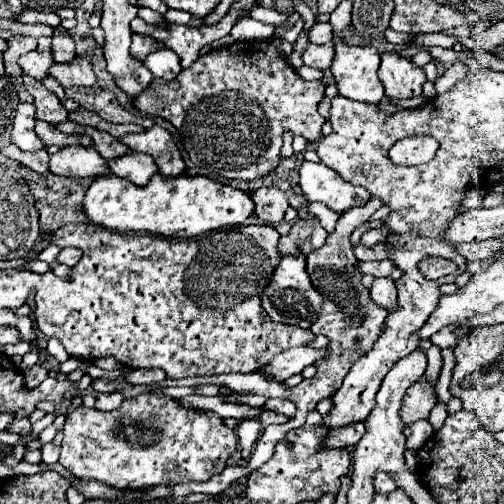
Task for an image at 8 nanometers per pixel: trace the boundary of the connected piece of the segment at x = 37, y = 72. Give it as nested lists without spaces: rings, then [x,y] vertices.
[[[33,50],[33,52],[19,58],[21,70],[25,74],[33,76],[35,80],[43,80],[47,76],[47,68],[51,68],[51,64],[55,64],[55,62],[53,62],[53,56],[49,50],[45,50],[45,52]]]

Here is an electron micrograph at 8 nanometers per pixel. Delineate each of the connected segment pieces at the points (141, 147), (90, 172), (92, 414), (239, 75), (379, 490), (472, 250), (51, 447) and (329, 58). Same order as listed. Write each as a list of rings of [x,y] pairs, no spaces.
[[[153,124],[141,134],[125,134],[119,140],[129,150],[149,154],[155,160],[159,174],[163,176],[181,176],[185,170],[185,162],[181,158],[177,144],[173,142],[171,134],[159,124]]]
[[[67,146],[51,154],[49,172],[69,178],[95,178],[109,174],[109,168],[93,146]]]
[[[153,392],[127,398],[111,412],[97,412],[93,408],[79,406],[67,414],[63,434],[65,438],[61,444],[59,462],[75,476],[103,480],[115,488],[151,488],[159,482],[207,482],[213,474],[219,474],[227,466],[227,460],[237,446],[235,432],[229,430],[223,424],[223,418],[219,418],[215,412],[185,408],[175,398],[159,396]]]
[[[279,26],[271,40],[235,42],[199,56],[171,84],[154,79],[151,88],[133,102],[135,108],[143,114],[159,116],[177,128],[199,174],[215,180],[267,176],[279,166],[283,132],[317,142],[325,122],[317,112],[325,84],[321,80],[303,80],[279,54],[283,40],[277,34],[287,28]]]
[[[377,474],[373,480],[373,486],[375,486],[375,494],[387,494],[397,488],[395,482],[387,474]]]
[[[491,238],[491,240],[485,240],[485,242],[475,242],[475,244],[459,244],[457,250],[461,256],[465,256],[467,260],[489,260],[501,246],[501,240],[499,238]]]
[[[49,442],[49,444],[43,444],[41,452],[43,452],[43,462],[47,462],[49,466],[57,464],[57,460],[59,460],[59,446],[55,446],[53,442]]]
[[[307,44],[301,58],[305,66],[311,68],[319,68],[319,70],[327,70],[333,64],[333,56],[335,56],[335,44],[323,44],[323,46],[315,46],[315,44]]]

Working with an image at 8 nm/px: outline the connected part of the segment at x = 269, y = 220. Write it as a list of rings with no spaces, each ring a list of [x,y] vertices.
[[[277,188],[255,190],[253,192],[253,202],[255,202],[255,214],[269,226],[281,222],[285,210],[289,208],[287,196]]]

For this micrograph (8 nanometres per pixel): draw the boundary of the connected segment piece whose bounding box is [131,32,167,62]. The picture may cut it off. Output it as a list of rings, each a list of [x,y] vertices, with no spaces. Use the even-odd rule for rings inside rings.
[[[132,34],[131,44],[131,58],[137,58],[137,60],[145,60],[147,54],[155,52],[155,50],[161,50],[161,48],[167,48],[163,42],[157,42],[155,38],[149,38],[149,36],[143,36],[143,34]]]

